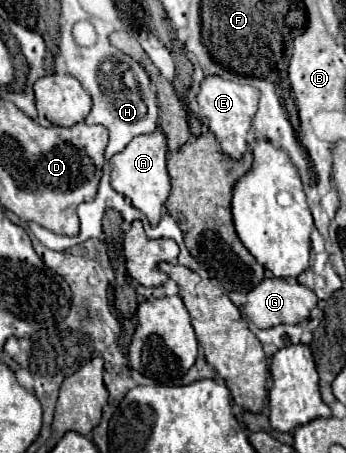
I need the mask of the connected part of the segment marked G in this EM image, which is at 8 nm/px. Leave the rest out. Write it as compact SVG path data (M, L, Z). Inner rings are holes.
M263 279L261 285L257 285L257 289L247 293L247 303L243 307L243 313L255 327L271 329L275 325L297 325L305 321L315 305L317 305L317 295L309 287L291 283L287 279Z

